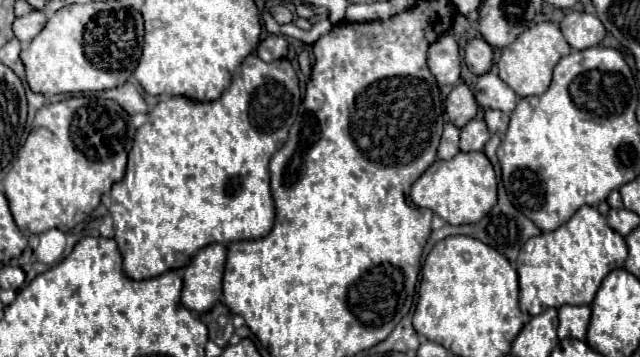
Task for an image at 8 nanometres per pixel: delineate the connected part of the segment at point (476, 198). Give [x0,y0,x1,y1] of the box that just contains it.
[410,151,496,225]

